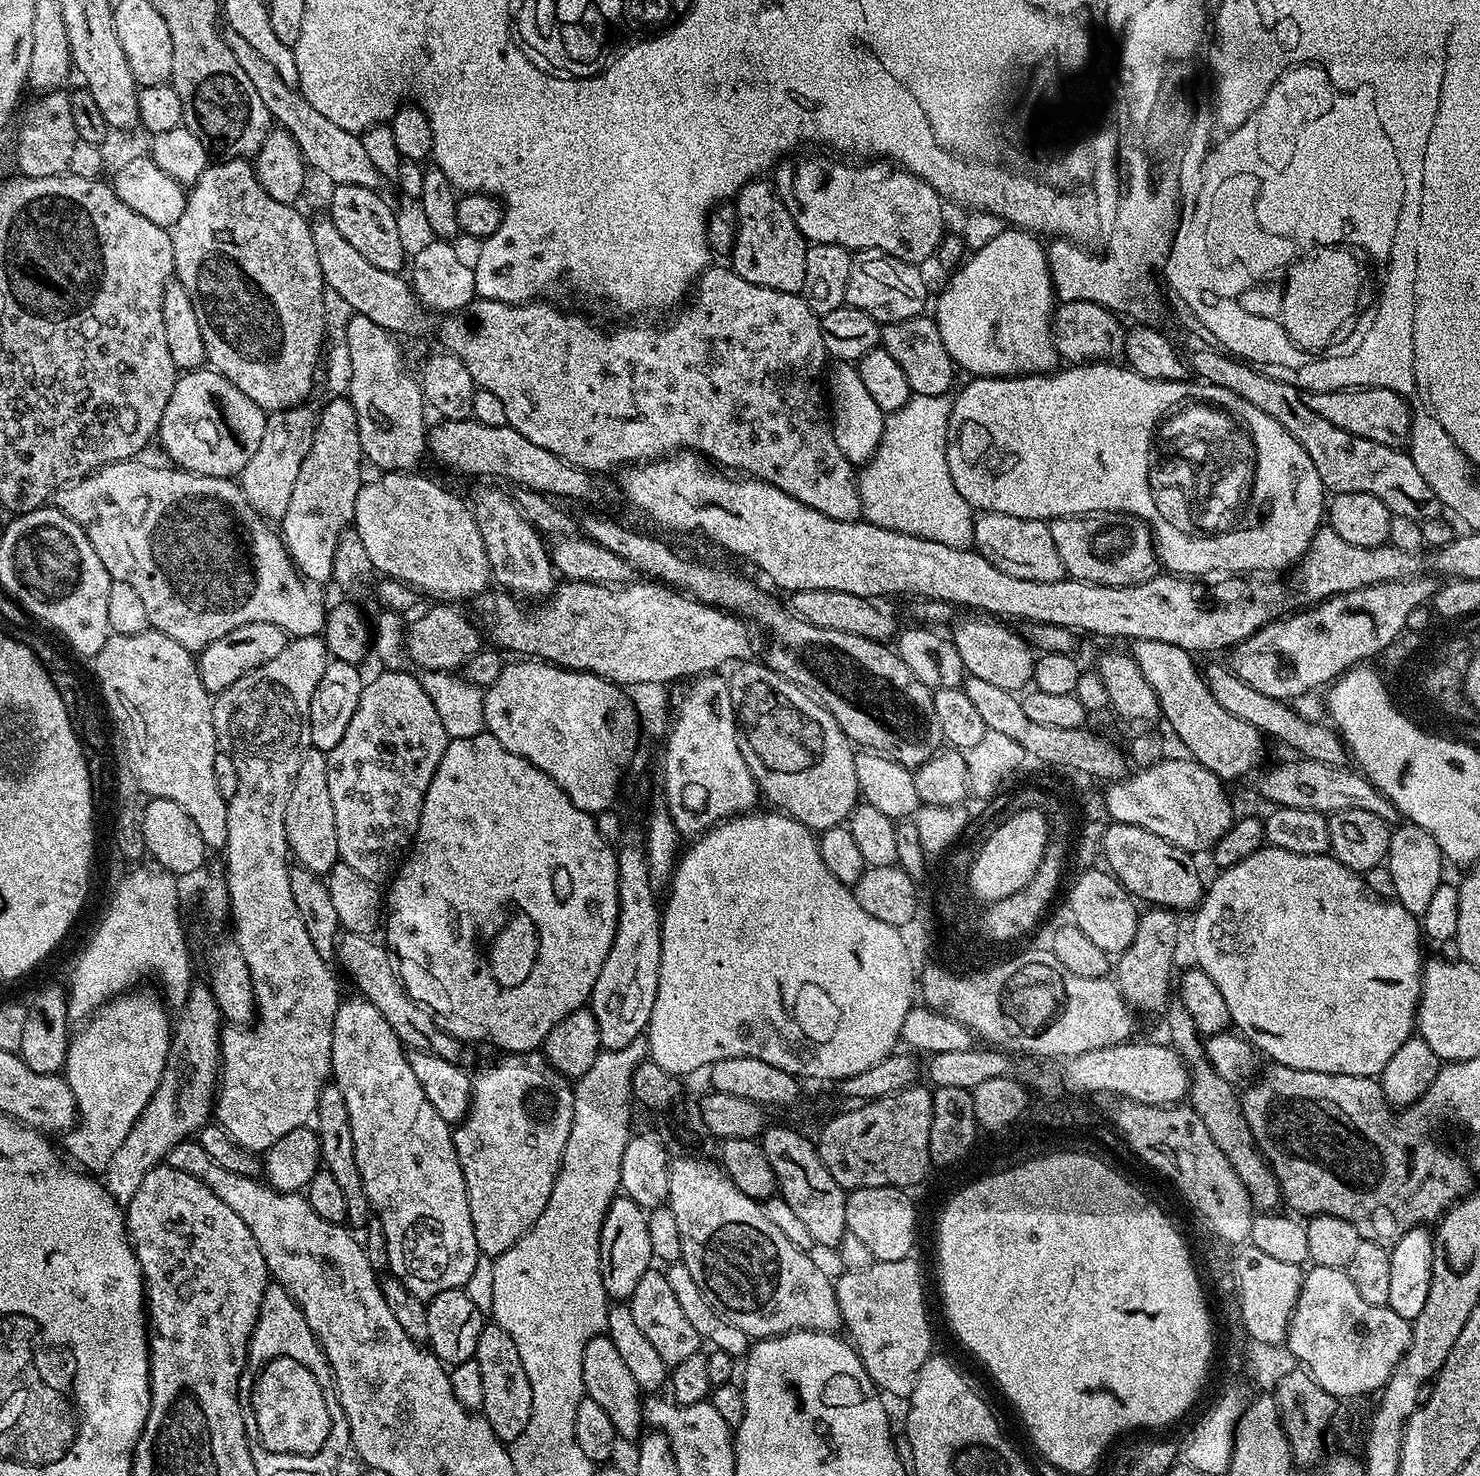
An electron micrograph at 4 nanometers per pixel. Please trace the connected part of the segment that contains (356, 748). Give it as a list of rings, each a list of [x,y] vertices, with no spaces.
[[[384,670],[380,672],[381,676],[365,683],[358,698],[358,710],[354,710],[354,718],[350,718],[350,726],[346,726],[342,742],[326,754],[326,782],[330,782],[330,802],[334,802],[340,860],[350,866],[350,870],[358,870],[362,878],[373,882],[387,881],[411,849],[426,790],[438,770],[438,762],[442,762],[442,754],[450,739],[434,702],[423,689],[421,679],[406,671]]]

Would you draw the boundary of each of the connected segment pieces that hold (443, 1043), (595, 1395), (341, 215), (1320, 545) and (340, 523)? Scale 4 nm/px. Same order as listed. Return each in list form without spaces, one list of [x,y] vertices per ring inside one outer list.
[[[344,932],[339,937],[334,953],[335,959],[340,959],[342,967],[348,971],[348,976],[357,984],[359,995],[370,1001],[390,1022],[394,1034],[399,1038],[405,1049],[418,1052],[433,1052],[438,1058],[446,1058],[452,1064],[463,1061],[465,1041],[454,1038],[443,1032],[436,1024],[436,1018],[423,1004],[413,1000],[412,995],[400,981],[400,973],[394,963],[394,956],[383,943],[375,944],[371,935],[363,936],[357,932]]]
[[[601,1334],[586,1342],[586,1350],[582,1354],[582,1382],[587,1399],[598,1402],[598,1406],[610,1414],[610,1422],[614,1422],[617,1437],[621,1441],[635,1441],[642,1432],[642,1393],[608,1335]]]
[[[353,184],[335,185],[333,196],[330,198],[326,212],[331,217],[334,226],[336,226],[342,234],[342,238],[346,238],[346,242],[350,242],[350,246],[354,246],[354,250],[358,250],[358,254],[362,254],[362,258],[366,258],[366,262],[371,262],[373,266],[378,266],[378,270],[386,270],[387,272],[399,273],[400,267],[405,267],[406,256],[404,260],[404,240],[400,237],[400,224],[396,221],[396,216],[392,213],[392,208],[386,201],[380,197],[381,193],[374,188],[366,186],[354,186]]]
[[[1321,526],[1310,542],[1308,553],[1299,564],[1295,565],[1294,573],[1296,572],[1296,580],[1300,583],[1301,594],[1306,599],[1312,600],[1308,602],[1319,602],[1327,600],[1329,596],[1341,596],[1342,593],[1350,590],[1362,590],[1366,586],[1385,584],[1395,580],[1410,580],[1421,571],[1420,558],[1419,555],[1398,550],[1390,543],[1373,548],[1350,546],[1350,542],[1346,542],[1346,538],[1342,538],[1342,534],[1338,534],[1331,526]]]
[[[333,395],[329,400],[324,409],[319,409],[310,454],[306,454],[302,470],[298,470],[294,491],[290,493],[290,506],[286,506],[286,514],[278,524],[292,565],[305,580],[317,586],[332,580],[338,538],[353,527],[354,502],[358,502],[362,483],[358,414],[354,414],[351,400],[343,395]]]

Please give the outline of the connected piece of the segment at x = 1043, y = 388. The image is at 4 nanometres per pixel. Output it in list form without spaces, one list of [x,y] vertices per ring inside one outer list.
[[[1102,362],[1092,380],[1092,384],[1086,384],[1078,380],[1068,380],[1068,378],[1061,379],[1060,382],[1048,382],[1044,383],[1041,379],[1034,376],[1027,376],[1024,374],[1018,376],[981,376],[979,378],[969,379],[968,385],[961,390],[960,393],[955,393],[952,401],[952,413],[950,414],[950,422],[948,423],[948,465],[950,466],[950,478],[954,478],[954,486],[958,490],[958,494],[962,494],[962,498],[966,498],[966,502],[972,505],[973,509],[983,510],[984,512],[1001,512],[1002,514],[1010,514],[1014,518],[1026,518],[1027,520],[1043,520],[1045,522],[1051,522],[1058,518],[1060,514],[1063,514],[1067,510],[1080,510],[1080,496],[1084,496],[1084,504],[1096,504],[1096,508],[1106,507],[1112,511],[1124,511],[1128,513],[1128,500],[1132,500],[1138,507],[1144,508],[1146,505],[1152,503],[1152,498],[1148,495],[1149,483],[1146,478],[1146,462],[1150,459],[1152,454],[1152,442],[1151,431],[1156,418],[1159,416],[1158,409],[1163,404],[1169,404],[1170,402],[1176,402],[1181,400],[1183,396],[1187,395],[1187,385],[1182,382],[1176,381],[1160,381],[1151,380],[1150,378],[1143,377],[1142,374],[1133,371],[1132,368],[1120,364],[1108,364],[1112,362]]]

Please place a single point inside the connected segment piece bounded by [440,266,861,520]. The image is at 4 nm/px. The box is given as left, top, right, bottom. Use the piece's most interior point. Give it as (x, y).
(735, 376)

